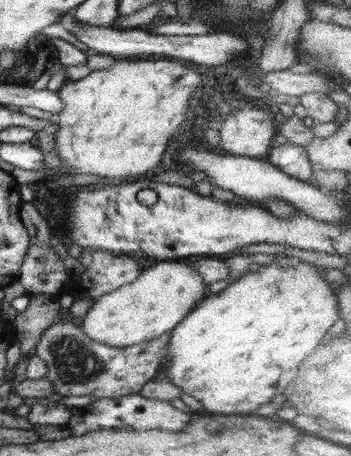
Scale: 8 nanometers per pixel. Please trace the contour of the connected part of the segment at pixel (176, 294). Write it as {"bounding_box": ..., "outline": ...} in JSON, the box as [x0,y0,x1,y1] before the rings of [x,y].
{"bounding_box":[80,262,209,347],"outline":[[[181,262],[147,266],[131,284],[100,296],[80,318],[81,329],[95,342],[111,347],[131,346],[169,333],[209,293],[197,267]]]}

